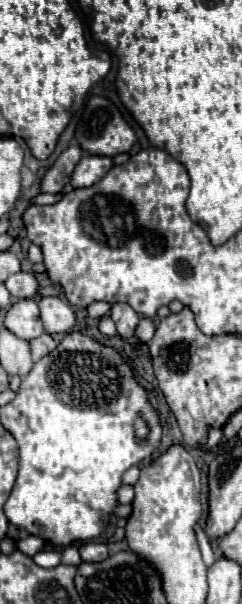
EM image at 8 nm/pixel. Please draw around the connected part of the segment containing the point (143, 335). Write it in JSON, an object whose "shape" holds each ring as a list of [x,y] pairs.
{"shape":[[[141,318],[137,328],[135,328],[135,336],[141,340],[141,342],[149,342],[153,338],[153,332],[155,332],[155,326],[149,318]]]}

